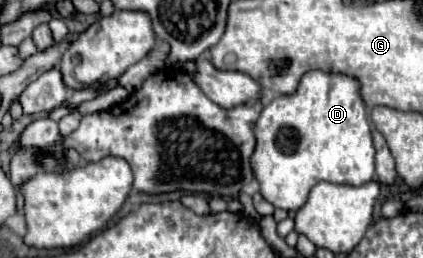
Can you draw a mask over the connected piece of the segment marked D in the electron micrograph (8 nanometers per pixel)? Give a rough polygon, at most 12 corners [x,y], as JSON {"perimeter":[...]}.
{"perimeter":[[309,71],[263,107],[251,169],[297,211],[319,181],[363,185],[359,83]]}

